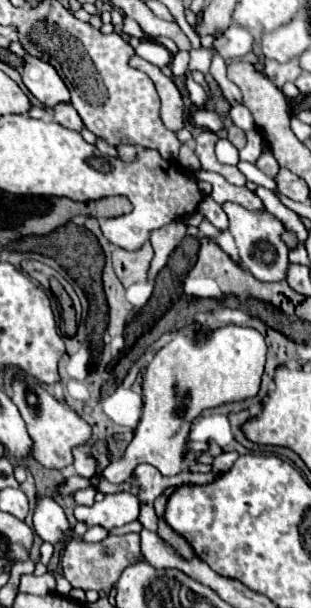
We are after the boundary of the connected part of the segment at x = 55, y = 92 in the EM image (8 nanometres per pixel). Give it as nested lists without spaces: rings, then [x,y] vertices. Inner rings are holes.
[[[30,57],[22,67],[22,81],[28,87],[28,91],[46,107],[56,105],[56,101],[68,101],[70,91],[58,71],[36,57]]]

